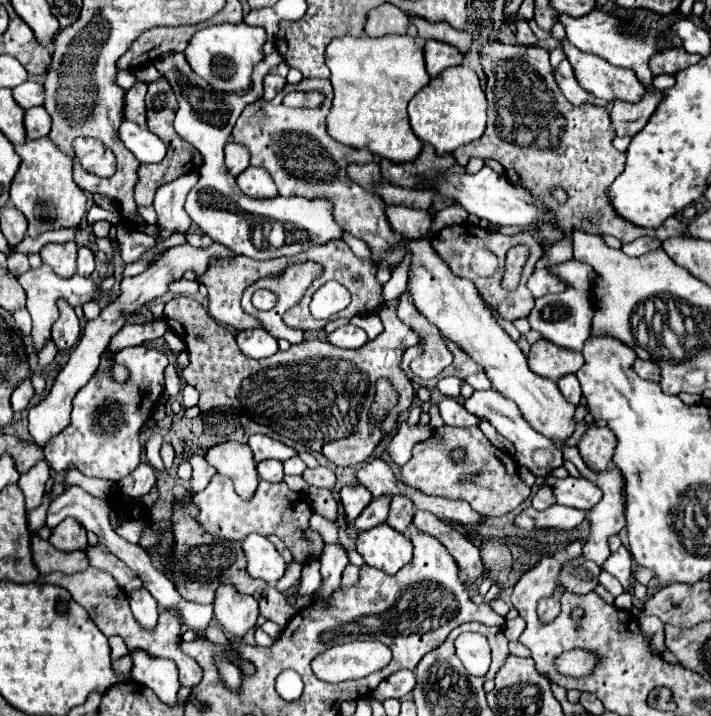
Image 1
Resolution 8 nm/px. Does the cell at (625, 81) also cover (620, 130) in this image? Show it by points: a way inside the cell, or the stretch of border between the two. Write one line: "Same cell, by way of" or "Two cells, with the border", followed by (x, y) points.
Two cells, with the border (610, 103), (613, 103), (616, 99), (630, 103), (639, 102), (639, 100), (641, 100), (641, 98), (648, 92)

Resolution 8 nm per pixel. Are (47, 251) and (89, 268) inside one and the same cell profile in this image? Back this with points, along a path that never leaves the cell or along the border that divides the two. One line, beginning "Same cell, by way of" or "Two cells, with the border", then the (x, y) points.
Two cells, with the border (76, 276), (76, 259), (78, 254), (78, 248)

